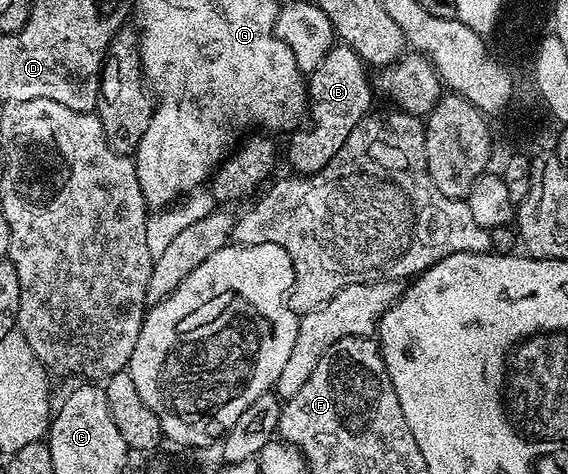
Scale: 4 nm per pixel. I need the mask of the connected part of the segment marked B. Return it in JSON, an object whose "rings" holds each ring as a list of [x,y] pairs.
{"rings":[[[337,43],[318,62],[318,66],[307,77],[308,111],[306,123],[297,127],[287,137],[288,140],[288,164],[293,173],[301,176],[312,176],[318,170],[322,170],[342,150],[346,138],[350,138],[350,130],[358,126],[365,116],[369,115],[372,104],[372,92],[374,96],[374,84],[368,80],[369,69],[364,60],[353,48]]]}

